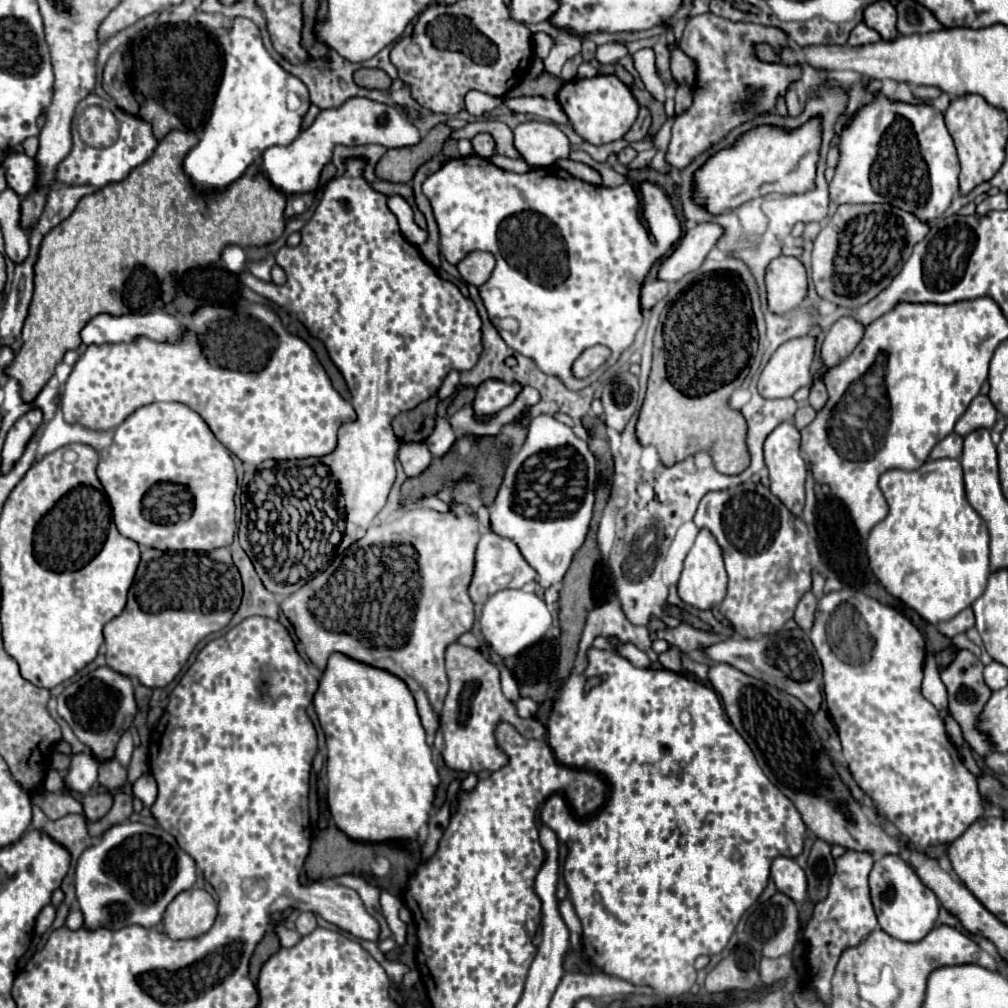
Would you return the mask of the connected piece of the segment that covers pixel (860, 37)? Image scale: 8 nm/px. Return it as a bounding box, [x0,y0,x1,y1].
[848,23,882,45]

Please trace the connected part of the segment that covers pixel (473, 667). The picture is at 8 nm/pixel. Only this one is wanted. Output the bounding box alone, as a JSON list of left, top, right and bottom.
[434,643,546,773]

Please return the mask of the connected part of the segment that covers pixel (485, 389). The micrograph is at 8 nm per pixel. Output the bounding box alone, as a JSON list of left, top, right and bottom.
[474,381,520,417]

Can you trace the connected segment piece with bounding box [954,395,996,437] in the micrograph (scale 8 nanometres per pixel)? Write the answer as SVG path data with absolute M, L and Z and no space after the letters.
M978 395L968 405L966 413L958 419L958 423L954 427L954 433L964 437L970 431L980 429L980 427L992 429L994 423L996 423L996 409L994 409L994 405L990 403L990 399L986 395Z

